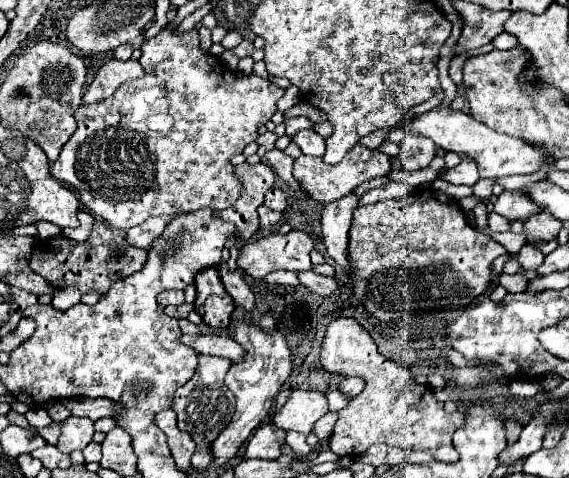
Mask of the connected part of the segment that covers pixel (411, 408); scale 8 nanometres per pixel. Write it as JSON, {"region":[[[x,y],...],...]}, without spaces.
{"region":[[[336,318],[328,324],[322,344],[322,366],[344,376],[366,378],[366,388],[338,412],[330,448],[338,456],[358,456],[370,444],[388,444],[410,450],[430,452],[436,460],[454,462],[458,454],[452,446],[452,434],[464,424],[464,414],[446,414],[442,402],[434,398],[428,386],[418,384],[410,372],[388,358],[384,358],[370,334],[354,318]]]}

